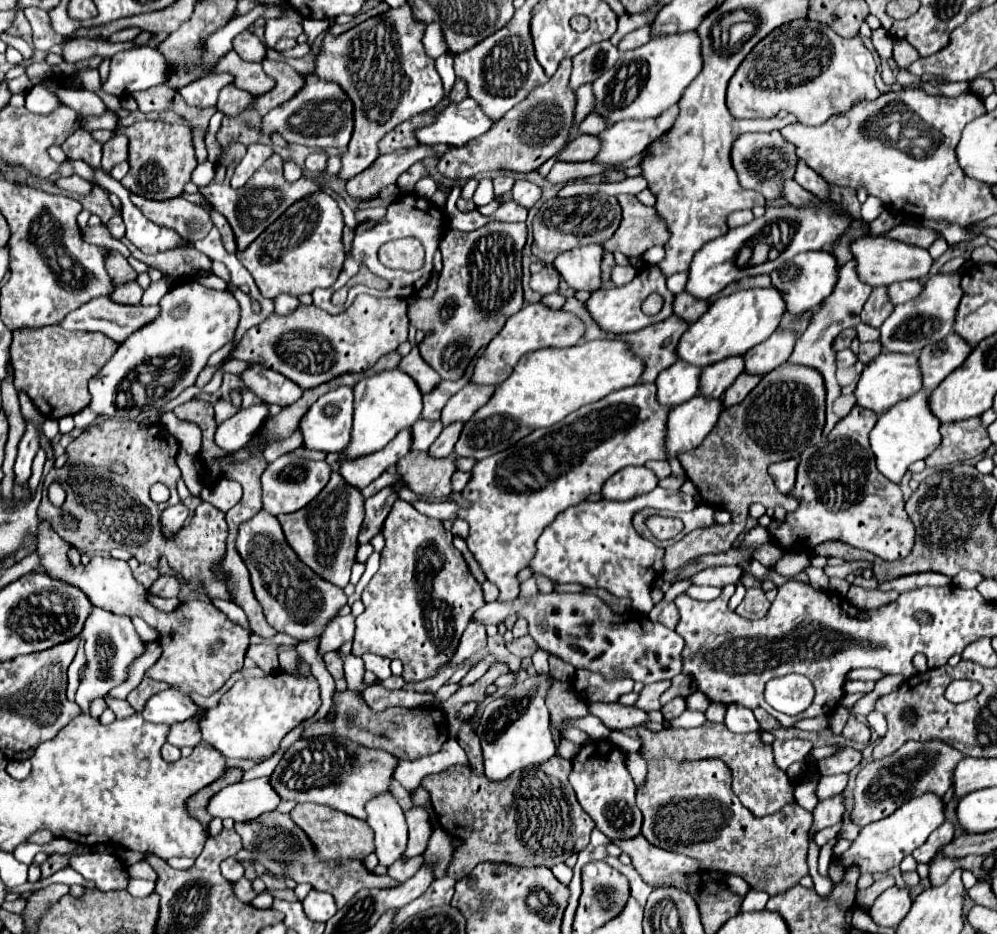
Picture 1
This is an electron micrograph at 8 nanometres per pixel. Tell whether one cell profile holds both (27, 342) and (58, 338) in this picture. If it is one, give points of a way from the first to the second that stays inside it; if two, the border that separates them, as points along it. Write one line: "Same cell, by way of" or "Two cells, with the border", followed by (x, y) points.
Same cell, by way of (38, 335)

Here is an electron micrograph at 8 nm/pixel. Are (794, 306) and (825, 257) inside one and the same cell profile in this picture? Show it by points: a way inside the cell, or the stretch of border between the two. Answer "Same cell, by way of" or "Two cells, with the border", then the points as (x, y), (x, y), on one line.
Same cell, by way of (799, 301), (809, 274)

